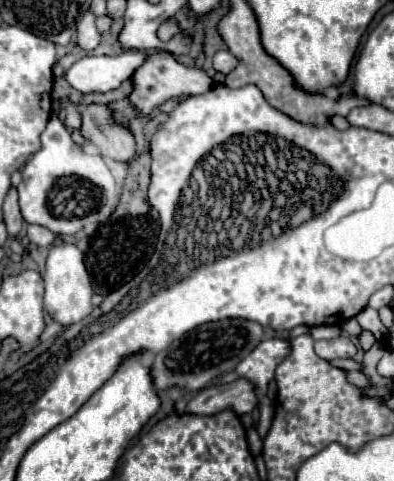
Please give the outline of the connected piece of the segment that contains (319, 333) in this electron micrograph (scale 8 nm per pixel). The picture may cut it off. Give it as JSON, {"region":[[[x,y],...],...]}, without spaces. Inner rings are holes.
{"region":[[[323,325],[323,327],[311,329],[313,339],[331,339],[331,337],[337,337],[337,335],[341,335],[341,327],[335,327],[335,325]]]}

